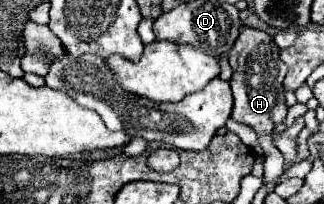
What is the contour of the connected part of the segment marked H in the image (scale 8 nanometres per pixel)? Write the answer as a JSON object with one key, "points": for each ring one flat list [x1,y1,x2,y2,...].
{"points":[[244,25,240,27,240,35,230,51,228,63,234,71,234,75,230,79,230,87,232,87,232,95,234,95,232,119,236,119,244,125,250,125,258,133,258,141,266,155,264,183,274,183,284,173,284,159,282,159,280,151,272,145,272,139,268,135,270,135,272,127,276,123,284,121,284,117,288,113,288,109,284,105,284,87,282,87,288,67,280,59,280,49,268,33,254,29,254,27,244,27]]}

